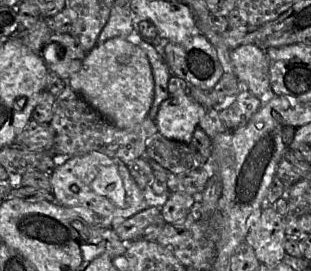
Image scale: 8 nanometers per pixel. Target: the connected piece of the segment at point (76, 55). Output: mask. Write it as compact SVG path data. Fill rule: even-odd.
M52 32L49 44L42 48L39 55L49 70L67 81L80 69L86 52L69 33Z

